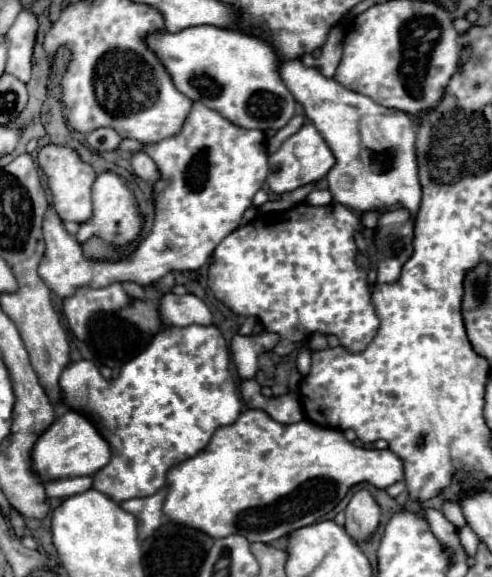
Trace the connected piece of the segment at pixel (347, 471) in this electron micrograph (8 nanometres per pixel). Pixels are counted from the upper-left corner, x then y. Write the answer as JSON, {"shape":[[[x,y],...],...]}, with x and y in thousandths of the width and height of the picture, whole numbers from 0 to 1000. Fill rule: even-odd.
{"shape":[[[500,709],[488,716],[480,733],[443,740],[419,778],[341,813],[341,854],[329,886],[341,903],[402,917],[431,934],[484,924],[508,941],[549,941],[577,931],[589,917],[646,903],[654,889],[667,889],[675,879],[683,879],[724,837],[748,834],[768,847],[785,847],[817,830],[817,795],[793,778],[736,778],[703,764],[695,747],[646,740],[630,730],[573,737],[549,726],[537,712]]]}

